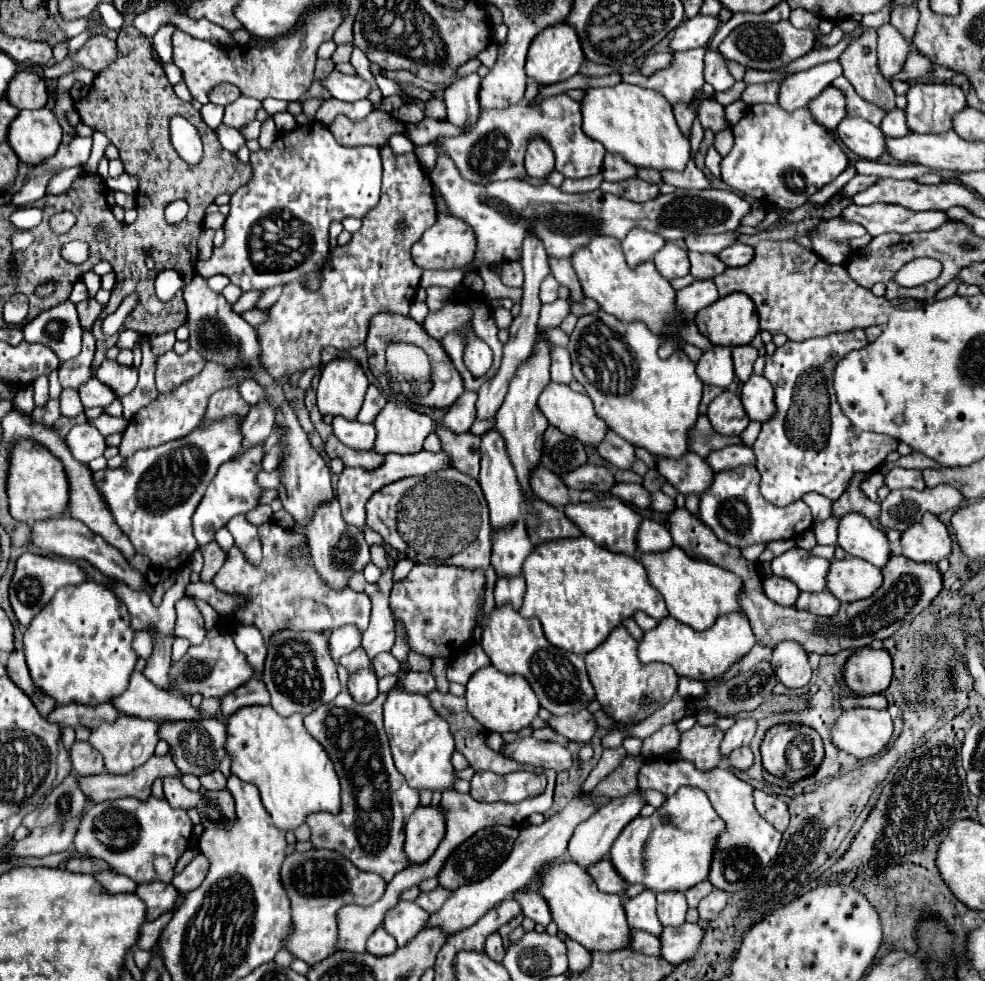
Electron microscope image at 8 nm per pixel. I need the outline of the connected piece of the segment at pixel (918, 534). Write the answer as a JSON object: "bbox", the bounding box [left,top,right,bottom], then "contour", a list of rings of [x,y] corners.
{"bbox":[900,512,952,562],"contour":[[[926,512],[918,524],[912,524],[900,538],[902,556],[914,562],[940,562],[948,558],[952,540],[938,516]]]}

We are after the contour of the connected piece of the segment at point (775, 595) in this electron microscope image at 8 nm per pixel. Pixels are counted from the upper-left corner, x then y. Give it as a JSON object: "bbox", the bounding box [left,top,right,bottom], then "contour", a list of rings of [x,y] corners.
{"bbox":[764,576,800,606],"contour":[[[770,576],[768,580],[764,580],[764,592],[770,600],[774,600],[780,606],[794,606],[800,596],[800,590],[796,588],[796,584],[780,576]]]}

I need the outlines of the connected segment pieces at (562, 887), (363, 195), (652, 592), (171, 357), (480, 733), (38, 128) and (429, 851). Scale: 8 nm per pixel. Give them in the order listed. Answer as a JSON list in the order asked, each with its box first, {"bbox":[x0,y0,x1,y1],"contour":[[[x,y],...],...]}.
[{"bbox":[540,862,632,952],"contour":[[[552,862],[550,866],[540,870],[542,888],[540,894],[550,904],[554,922],[558,924],[558,930],[564,932],[568,938],[576,940],[590,952],[618,952],[626,946],[630,946],[632,930],[628,928],[622,898],[616,894],[604,894],[596,888],[594,880],[588,876],[584,868],[580,868],[574,862]]]},{"bbox":[196,122,380,290],"contour":[[[320,122],[298,126],[288,134],[280,134],[270,152],[258,150],[250,154],[252,178],[246,188],[232,194],[230,214],[224,222],[226,240],[220,248],[214,248],[208,260],[196,264],[196,272],[202,278],[224,274],[232,284],[250,290],[266,290],[272,286],[284,286],[294,280],[306,280],[308,288],[318,288],[320,270],[330,252],[328,228],[334,220],[346,216],[362,218],[380,198],[380,152],[374,146],[342,146],[334,140],[328,128]]]},{"bbox":[520,536,668,654],"contour":[[[586,536],[538,544],[526,556],[522,576],[526,580],[526,596],[520,614],[538,618],[550,644],[576,654],[594,650],[636,610],[644,610],[656,620],[668,614],[662,594],[648,584],[646,570],[636,558],[596,546]]]},{"bbox":[156,350,202,392],"contour":[[[174,350],[162,354],[156,364],[156,388],[158,392],[170,392],[178,388],[182,382],[190,380],[202,370],[202,354],[196,350],[188,350],[178,356]]]},{"bbox":[428,690,530,774],"contour":[[[438,690],[430,692],[428,694],[428,700],[432,704],[432,708],[450,724],[450,732],[456,740],[456,750],[462,752],[470,766],[474,770],[492,770],[496,774],[508,774],[508,772],[516,772],[516,770],[530,770],[530,764],[518,764],[516,760],[510,760],[506,756],[502,756],[500,752],[494,752],[492,748],[488,748],[486,744],[486,732],[480,728],[480,724],[466,712],[466,700],[464,698],[458,698],[458,696],[452,696],[452,694],[442,694]]]},{"bbox":[8,108,62,164],"contour":[[[50,108],[20,110],[10,122],[8,144],[26,164],[52,156],[62,142],[62,126]]]},{"bbox":[404,808,444,864],"contour":[[[416,808],[406,822],[404,854],[410,864],[422,864],[434,854],[444,836],[444,814],[438,808]]]}]

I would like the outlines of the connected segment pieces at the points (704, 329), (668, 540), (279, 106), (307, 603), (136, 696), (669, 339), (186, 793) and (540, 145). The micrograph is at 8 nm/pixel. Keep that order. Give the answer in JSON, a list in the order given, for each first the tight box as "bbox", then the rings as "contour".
[{"bbox":[694,292,758,346],"contour":[[[740,292],[718,298],[694,316],[698,330],[716,346],[750,344],[758,334],[758,314],[754,302]]]},{"bbox":[636,520,672,554],"contour":[[[642,520],[640,526],[638,526],[638,532],[636,532],[636,548],[638,548],[638,554],[644,554],[644,552],[664,552],[668,548],[672,548],[672,536],[670,532],[654,522],[654,520]]]},{"bbox":[262,98,289,115],"contour":[[[267,98],[262,101],[262,107],[266,110],[269,115],[274,115],[278,112],[287,111],[289,102],[284,100],[277,100],[273,98]]]},{"bbox":[214,520,370,640],"contour":[[[270,520],[258,526],[258,534],[264,546],[264,562],[258,568],[246,561],[244,554],[234,545],[227,552],[224,566],[214,576],[216,588],[224,592],[238,592],[250,598],[246,608],[226,616],[228,624],[254,624],[264,634],[264,640],[282,628],[328,632],[344,624],[356,624],[360,630],[368,626],[370,600],[364,594],[350,588],[346,588],[346,592],[332,592],[314,572],[314,566],[310,574],[302,564],[290,564],[286,552],[298,542],[298,536],[292,530],[284,530]]]},{"bbox":[112,672,200,722],"contour":[[[134,672],[124,694],[112,700],[114,706],[128,716],[154,720],[154,722],[178,722],[200,718],[200,708],[194,708],[184,696],[176,696],[168,690],[156,688],[144,674]]]},{"bbox":[570,236,690,358],"contour":[[[596,236],[586,248],[576,250],[570,260],[578,274],[584,294],[588,298],[596,300],[604,312],[616,316],[622,322],[642,320],[656,334],[664,336],[664,342],[658,349],[660,358],[670,358],[672,352],[680,350],[686,344],[682,340],[678,328],[682,328],[682,324],[686,324],[690,318],[678,310],[676,290],[670,286],[670,282],[664,280],[664,276],[660,276],[660,272],[654,268],[652,262],[640,264],[638,268],[630,270],[624,260],[620,242],[614,238],[608,238],[608,236]]]},{"bbox":[164,778,202,810],"contour":[[[164,778],[164,796],[172,808],[182,808],[182,810],[196,808],[198,800],[202,800],[202,794],[184,788],[178,778]]]},{"bbox":[526,140,554,180],"contour":[[[532,140],[526,150],[526,174],[546,180],[554,172],[554,152],[544,140]]]}]

